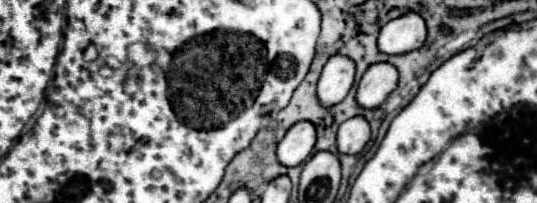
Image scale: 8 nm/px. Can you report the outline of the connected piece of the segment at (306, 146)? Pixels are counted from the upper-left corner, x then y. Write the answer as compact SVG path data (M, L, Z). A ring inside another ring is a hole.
M308 121L294 123L286 131L284 139L278 143L278 159L288 167L298 165L308 159L308 155L314 149L314 143L316 143L314 123L308 123Z

